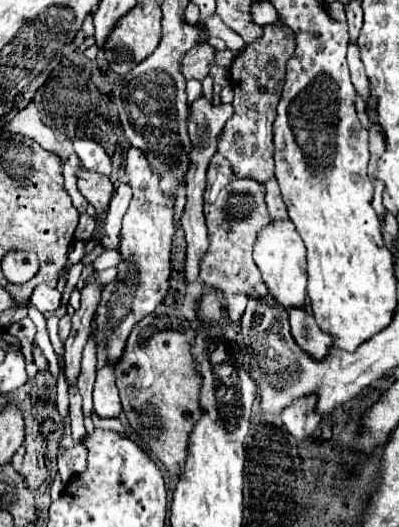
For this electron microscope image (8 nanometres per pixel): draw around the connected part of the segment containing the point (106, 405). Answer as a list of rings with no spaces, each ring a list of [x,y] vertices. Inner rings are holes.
[[[107,366],[97,370],[93,402],[99,418],[117,418],[123,412],[123,404],[119,400],[119,390],[115,384],[115,374]]]

